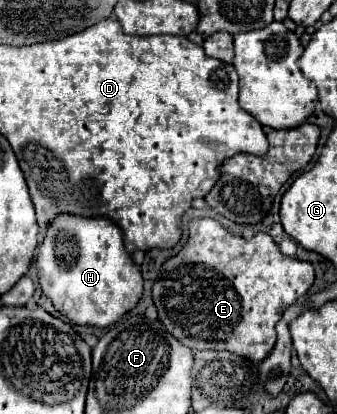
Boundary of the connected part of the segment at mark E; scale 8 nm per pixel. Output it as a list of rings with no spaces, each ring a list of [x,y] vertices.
[[[195,219],[189,223],[189,241],[185,247],[177,253],[177,257],[161,265],[159,279],[153,283],[153,301],[159,313],[159,321],[185,347],[231,351],[259,363],[271,353],[277,341],[275,325],[283,311],[301,295],[305,295],[313,281],[313,265],[281,255],[279,247],[267,233],[257,233],[253,239],[243,239],[231,235],[215,219]]]

